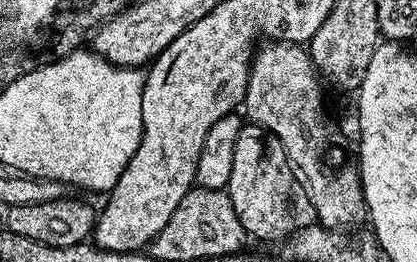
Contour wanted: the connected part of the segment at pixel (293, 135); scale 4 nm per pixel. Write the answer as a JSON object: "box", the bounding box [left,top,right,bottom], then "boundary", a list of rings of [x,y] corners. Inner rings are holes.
{"box":[243,41,367,231],"boundary":[[[269,41],[253,54],[243,109],[249,112],[248,120],[252,124],[262,125],[277,136],[279,143],[283,143],[289,164],[303,178],[303,184],[309,191],[317,221],[327,229],[353,231],[367,221],[361,174],[356,168],[346,173],[325,173],[325,160],[333,145],[333,125],[325,110],[321,84],[322,78],[304,44]]]}

